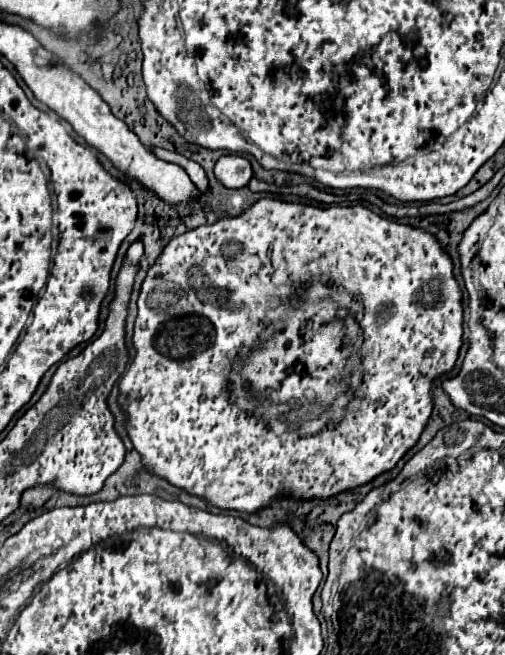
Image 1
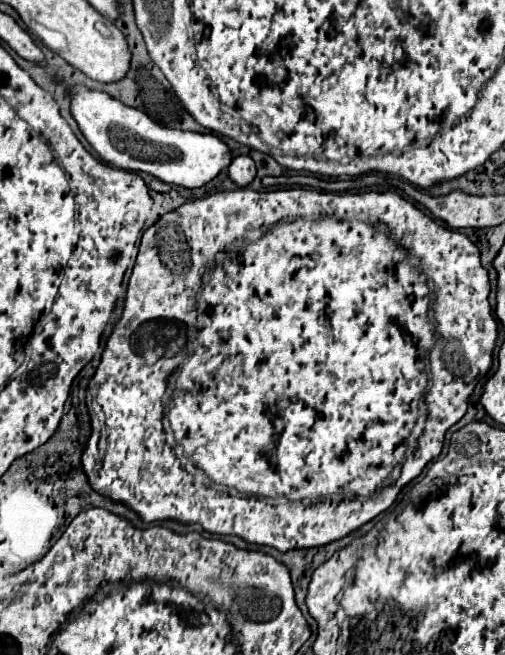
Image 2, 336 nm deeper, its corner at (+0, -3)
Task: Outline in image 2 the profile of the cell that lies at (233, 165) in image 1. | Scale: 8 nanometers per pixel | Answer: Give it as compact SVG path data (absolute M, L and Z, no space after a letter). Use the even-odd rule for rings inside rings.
M240 155L236 157L230 167L228 167L228 177L238 185L238 187L246 187L254 181L256 177L256 167L254 167L254 161L252 157L248 155Z

